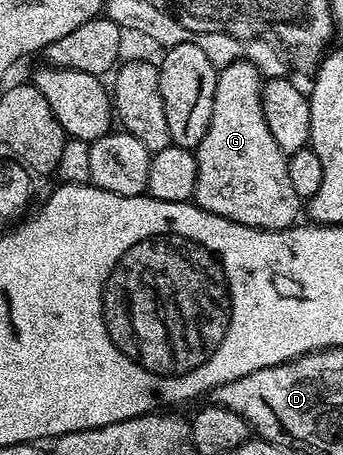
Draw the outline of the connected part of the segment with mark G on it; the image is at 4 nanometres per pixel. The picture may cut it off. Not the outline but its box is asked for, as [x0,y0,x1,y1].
[193,62,303,230]

